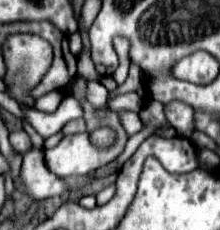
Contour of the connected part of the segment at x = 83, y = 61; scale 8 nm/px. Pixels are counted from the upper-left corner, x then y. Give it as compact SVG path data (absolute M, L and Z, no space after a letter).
M82 33L82 41L86 45L86 53L78 55L78 75L88 79L88 81L94 81L94 79L98 79L98 73L96 73L92 61L90 61L90 43L88 43L88 35L86 33Z

